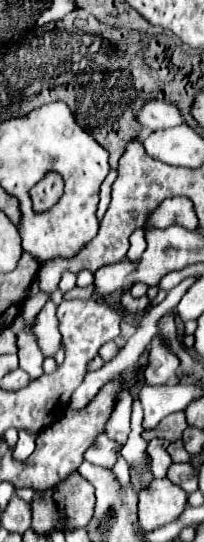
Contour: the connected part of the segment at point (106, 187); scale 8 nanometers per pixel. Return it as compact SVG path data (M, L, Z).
M112 168L100 186L100 206L98 206L98 218L102 218L102 216L106 214L106 210L108 210L108 204L110 204L110 192L112 192L113 182L118 176L117 173L117 170Z

